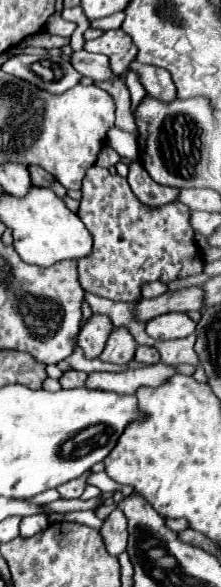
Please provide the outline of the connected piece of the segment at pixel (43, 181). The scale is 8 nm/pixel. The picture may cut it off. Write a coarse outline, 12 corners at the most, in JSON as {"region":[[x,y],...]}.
{"region":[[31,166],[31,182],[51,188],[59,198],[67,194],[57,180],[41,166]]}

